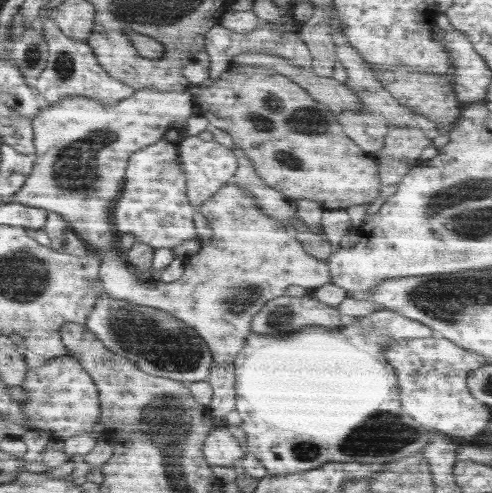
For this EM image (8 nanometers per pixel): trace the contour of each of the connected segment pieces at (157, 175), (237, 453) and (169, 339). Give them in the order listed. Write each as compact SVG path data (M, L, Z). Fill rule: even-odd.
M165 137L134 152L127 162L122 194L114 204L114 224L120 235L130 233L136 243L159 248L176 248L186 240L196 238L194 207L186 195L186 179L177 161L177 143Z
M228 426L226 428L218 427L218 430L210 432L202 443L201 450L204 450L204 458L210 466L212 464L216 466L237 466L245 454L245 449L230 434Z
M99 292L92 311L88 313L85 328L108 348L112 354L134 362L142 372L180 382L208 380L212 354L204 339L182 320L169 312L112 299L109 293Z

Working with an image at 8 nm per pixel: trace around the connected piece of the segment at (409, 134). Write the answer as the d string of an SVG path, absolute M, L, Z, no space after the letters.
M392 125L388 127L388 133L382 148L372 155L377 159L378 164L384 161L414 161L420 160L421 154L426 148L433 147L432 139L434 136L426 135L417 125Z

